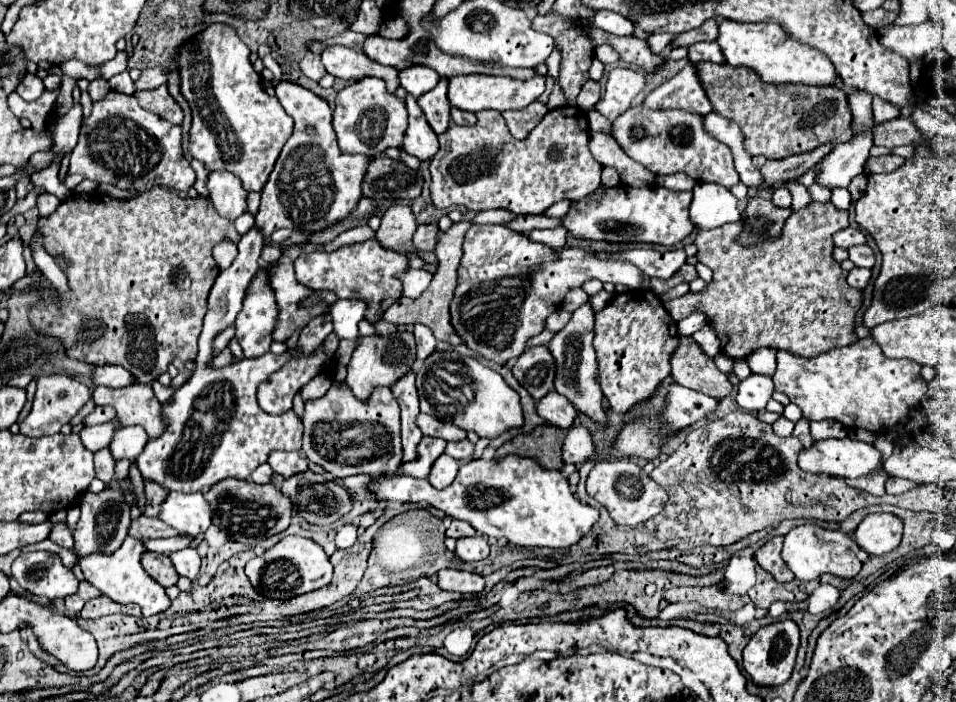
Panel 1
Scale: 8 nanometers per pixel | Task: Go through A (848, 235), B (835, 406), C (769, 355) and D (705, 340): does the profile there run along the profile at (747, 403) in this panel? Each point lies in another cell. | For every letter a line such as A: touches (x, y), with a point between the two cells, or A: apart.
A: apart
B: touches (773, 384)
C: touches (762, 373)
D: apart

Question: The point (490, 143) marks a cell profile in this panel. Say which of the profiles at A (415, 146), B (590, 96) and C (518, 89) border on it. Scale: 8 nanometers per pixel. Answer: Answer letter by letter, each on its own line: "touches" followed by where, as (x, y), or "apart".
A: touches (438, 146)
B: touches (581, 108)
C: touches (490, 108)

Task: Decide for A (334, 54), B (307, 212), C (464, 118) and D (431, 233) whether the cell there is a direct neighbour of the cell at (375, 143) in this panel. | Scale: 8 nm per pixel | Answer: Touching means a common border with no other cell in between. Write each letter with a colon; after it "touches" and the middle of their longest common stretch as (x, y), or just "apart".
A: touches (381, 79)
B: touches (338, 143)
C: apart
D: apart

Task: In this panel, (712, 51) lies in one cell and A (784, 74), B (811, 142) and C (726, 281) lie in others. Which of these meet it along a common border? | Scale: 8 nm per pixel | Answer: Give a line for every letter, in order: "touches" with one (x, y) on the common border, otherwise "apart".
A: touches (720, 50)
B: touches (710, 61)
C: apart

